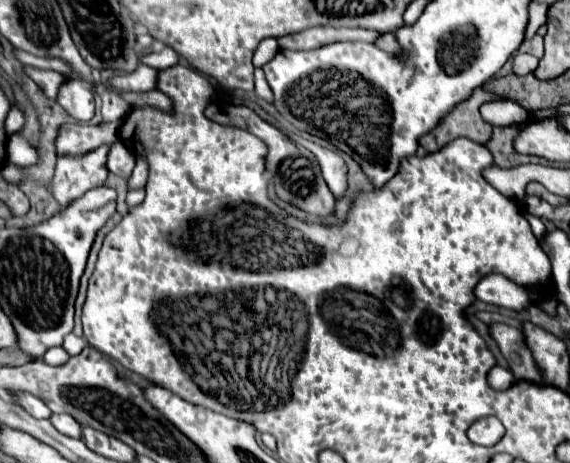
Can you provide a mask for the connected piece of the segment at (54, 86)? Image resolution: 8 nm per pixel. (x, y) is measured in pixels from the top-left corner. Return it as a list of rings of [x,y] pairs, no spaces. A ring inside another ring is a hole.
[[[25,67],[25,73],[43,89],[43,93],[50,100],[55,100],[57,91],[61,87],[61,83],[65,83],[65,77],[59,73],[49,73],[45,69],[37,69],[37,67]]]

